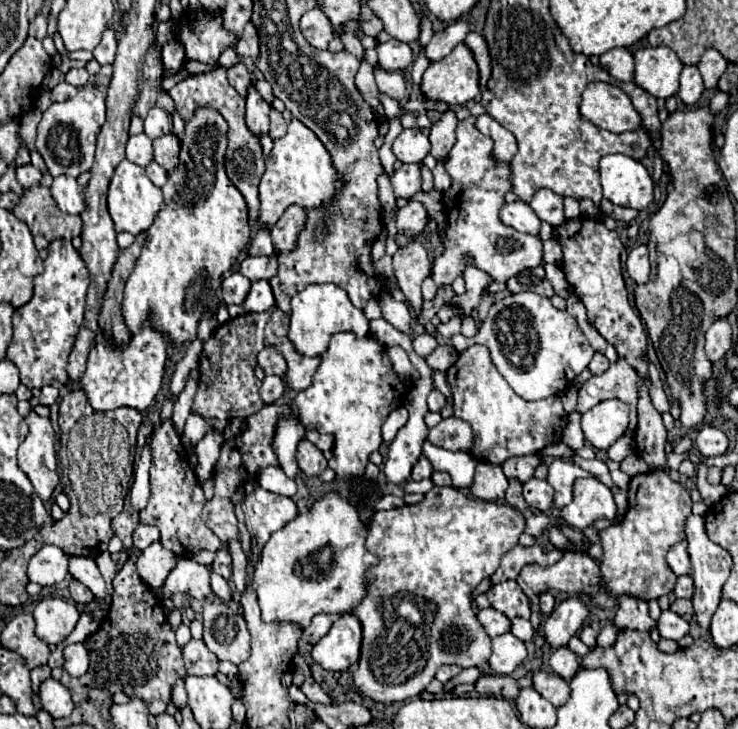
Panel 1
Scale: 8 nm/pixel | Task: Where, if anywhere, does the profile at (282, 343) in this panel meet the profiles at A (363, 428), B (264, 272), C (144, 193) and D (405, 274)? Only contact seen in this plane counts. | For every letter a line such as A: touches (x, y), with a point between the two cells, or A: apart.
A: touches (312, 377)
B: apart
C: apart
D: apart

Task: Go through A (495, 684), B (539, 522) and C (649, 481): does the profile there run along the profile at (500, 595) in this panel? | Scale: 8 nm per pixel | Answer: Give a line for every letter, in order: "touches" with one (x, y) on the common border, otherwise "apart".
A: apart
B: apart
C: touches (522, 589)

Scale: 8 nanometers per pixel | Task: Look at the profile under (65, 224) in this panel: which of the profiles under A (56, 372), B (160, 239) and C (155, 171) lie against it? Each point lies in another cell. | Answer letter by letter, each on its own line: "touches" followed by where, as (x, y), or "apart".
A: touches (56, 238)
B: apart
C: apart

